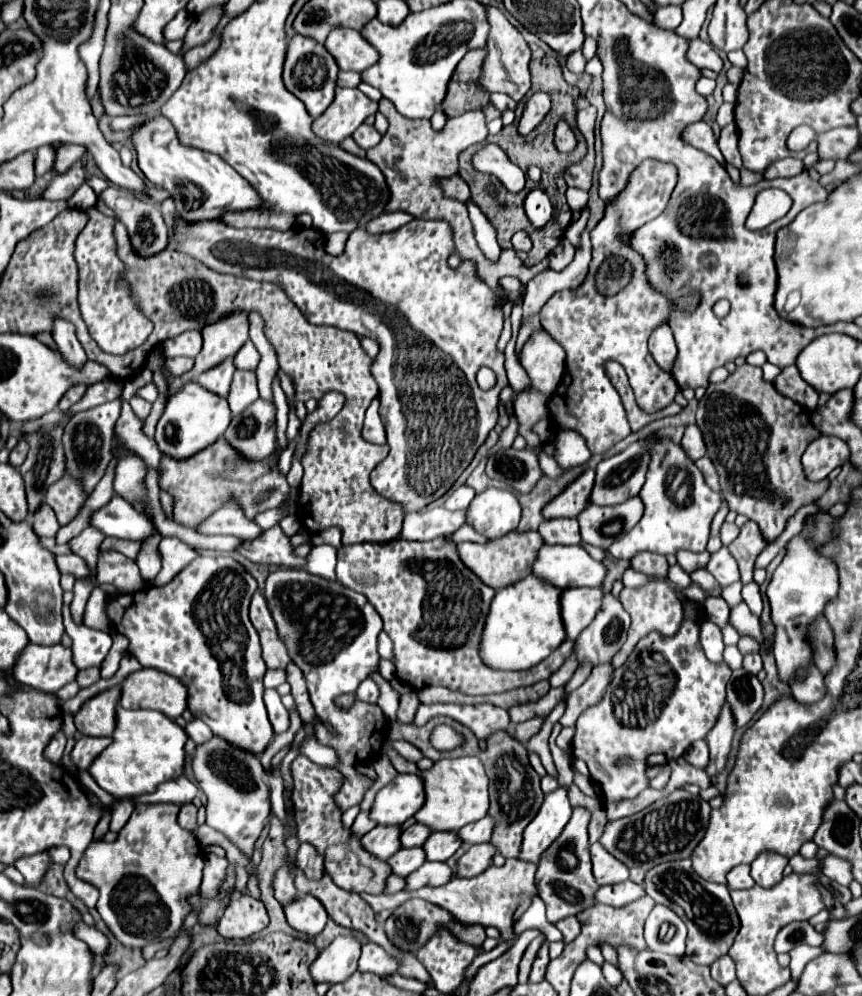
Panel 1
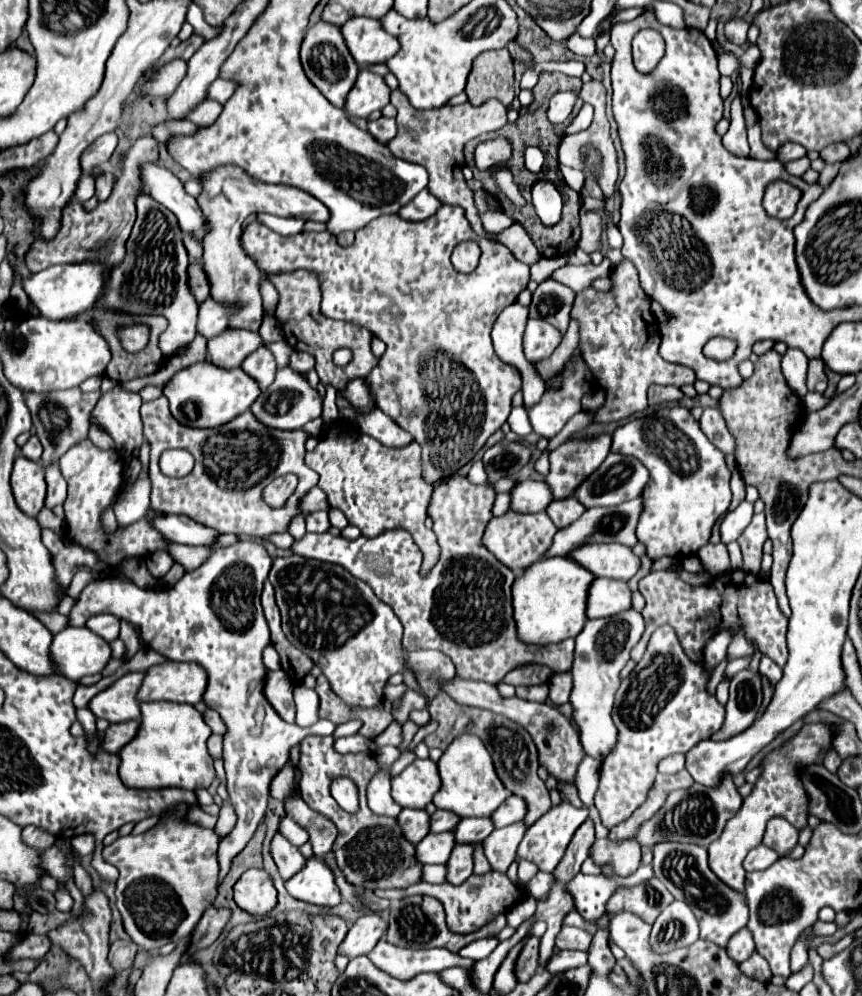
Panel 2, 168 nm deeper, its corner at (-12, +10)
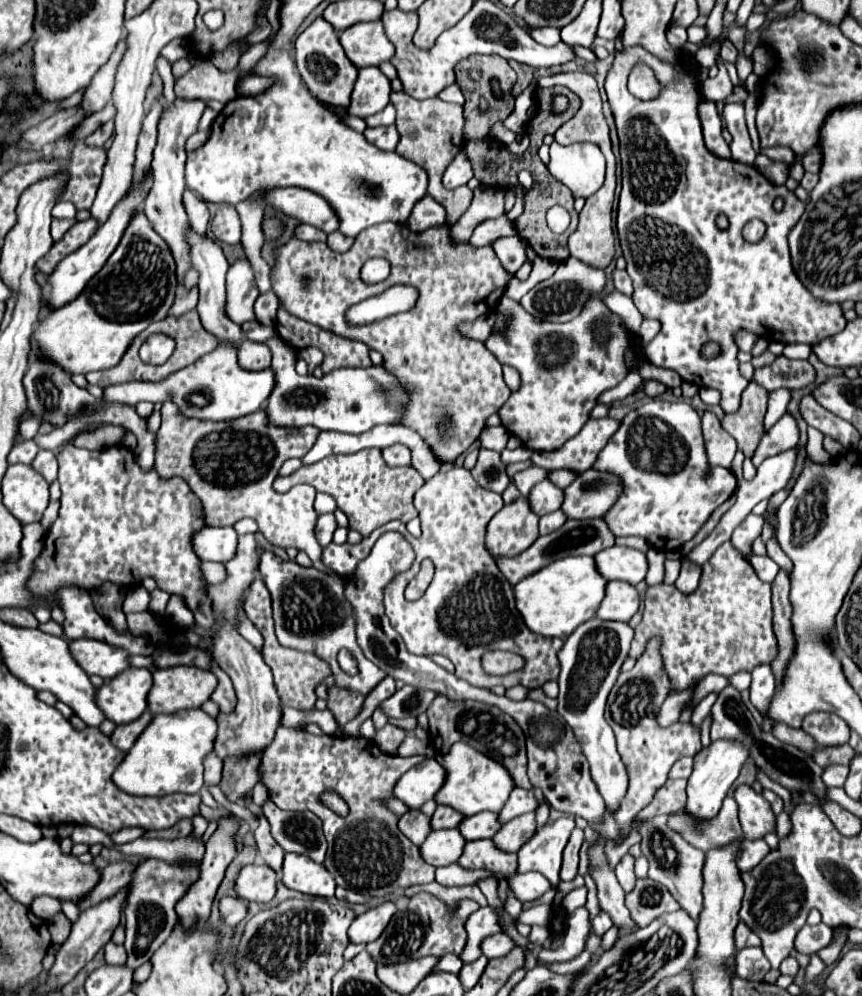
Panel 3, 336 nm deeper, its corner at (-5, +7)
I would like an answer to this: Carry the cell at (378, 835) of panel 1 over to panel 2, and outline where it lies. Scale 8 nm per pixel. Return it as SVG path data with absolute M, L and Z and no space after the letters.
M403 808L397 816L397 822L403 830L403 836L413 844L419 844L429 834L429 814L425 810Z

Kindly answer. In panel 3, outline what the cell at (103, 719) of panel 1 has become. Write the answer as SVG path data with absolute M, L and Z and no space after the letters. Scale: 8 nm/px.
M126 669L126 673L106 681L98 693L96 703L106 719L116 725L136 721L146 709L146 697L152 687L152 673L148 669Z

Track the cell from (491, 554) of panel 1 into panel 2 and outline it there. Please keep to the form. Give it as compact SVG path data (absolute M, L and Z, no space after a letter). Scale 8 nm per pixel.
M507 512L501 518L491 518L491 522L485 528L483 534L483 546L499 560L503 562L509 570L513 572L521 572L525 568L529 568L531 564L539 562L541 558L545 558L547 550L553 544L553 536L557 532L557 526L553 524L553 520L545 514L515 514L515 512Z

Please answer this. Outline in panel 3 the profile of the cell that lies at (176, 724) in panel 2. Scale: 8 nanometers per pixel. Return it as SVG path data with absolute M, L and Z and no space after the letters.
M188 709L174 715L154 715L148 729L138 737L124 761L114 771L114 783L130 795L198 793L204 785L204 759L216 741L216 719L202 709Z

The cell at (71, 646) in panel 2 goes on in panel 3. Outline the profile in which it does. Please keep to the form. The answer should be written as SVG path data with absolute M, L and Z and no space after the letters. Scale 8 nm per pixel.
M76 639L76 641L70 641L70 649L76 661L82 665L82 669L86 669L88 675L114 679L118 673L130 667L130 653L106 641Z

